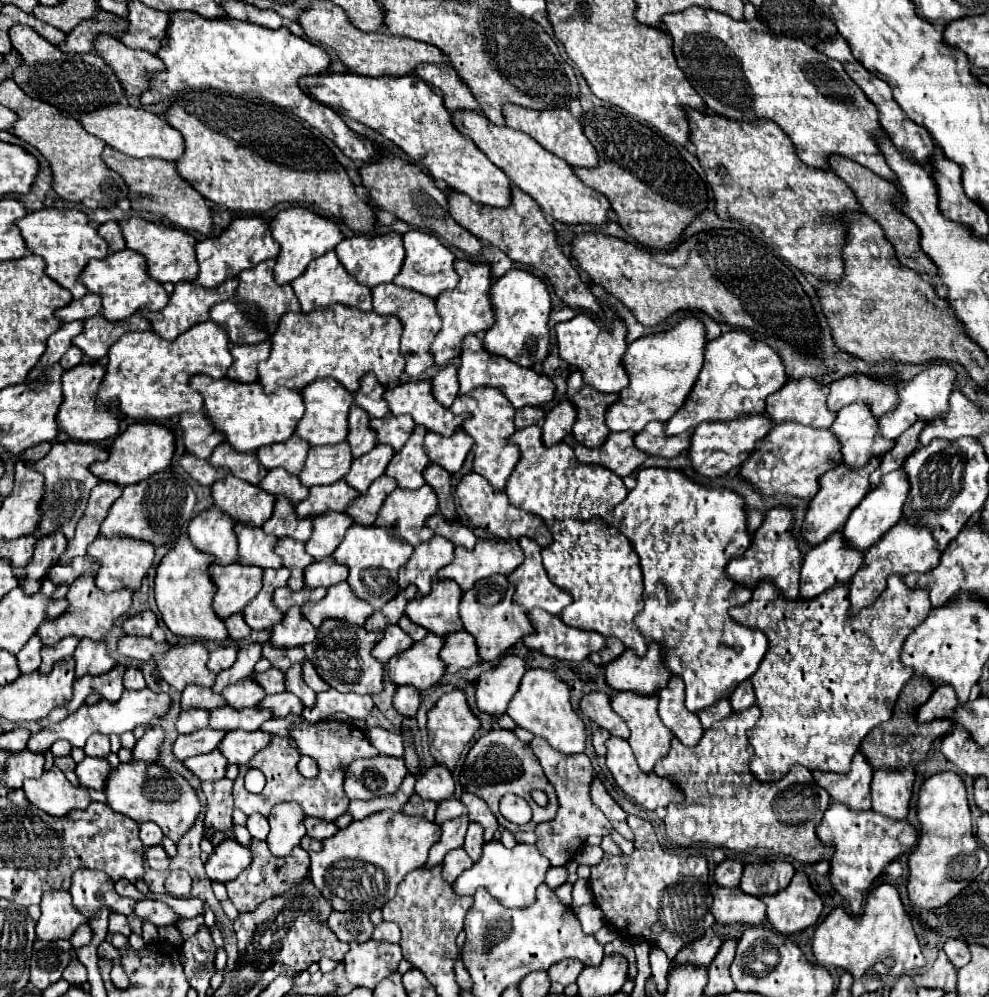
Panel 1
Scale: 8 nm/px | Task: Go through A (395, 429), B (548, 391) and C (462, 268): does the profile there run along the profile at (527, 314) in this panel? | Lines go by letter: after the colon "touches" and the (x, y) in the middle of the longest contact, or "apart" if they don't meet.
A: apart
B: touches (501, 355)
C: touches (492, 307)

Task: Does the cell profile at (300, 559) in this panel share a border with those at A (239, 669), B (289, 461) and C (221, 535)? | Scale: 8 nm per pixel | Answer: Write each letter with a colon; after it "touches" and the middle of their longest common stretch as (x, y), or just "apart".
A: apart
B: apart
C: apart

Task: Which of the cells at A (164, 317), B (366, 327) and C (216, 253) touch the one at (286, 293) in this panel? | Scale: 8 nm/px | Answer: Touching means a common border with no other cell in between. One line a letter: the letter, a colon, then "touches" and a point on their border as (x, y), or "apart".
A: touches (236, 288)
B: touches (281, 317)
C: touches (255, 265)

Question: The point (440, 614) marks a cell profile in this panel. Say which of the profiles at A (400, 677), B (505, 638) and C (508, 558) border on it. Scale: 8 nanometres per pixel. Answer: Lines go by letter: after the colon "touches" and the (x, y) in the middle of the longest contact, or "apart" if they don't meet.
A: touches (436, 634)
B: touches (459, 610)
C: touches (453, 580)

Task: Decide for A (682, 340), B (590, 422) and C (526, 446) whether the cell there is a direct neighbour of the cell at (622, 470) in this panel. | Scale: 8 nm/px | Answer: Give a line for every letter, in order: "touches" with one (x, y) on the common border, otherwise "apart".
A: touches (624, 430)
B: touches (587, 445)
C: touches (590, 463)

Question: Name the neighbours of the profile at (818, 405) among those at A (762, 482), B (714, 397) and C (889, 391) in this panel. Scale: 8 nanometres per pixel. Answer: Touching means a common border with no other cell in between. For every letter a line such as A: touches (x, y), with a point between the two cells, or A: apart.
A: touches (803, 424)
B: touches (773, 393)
C: touches (827, 401)

